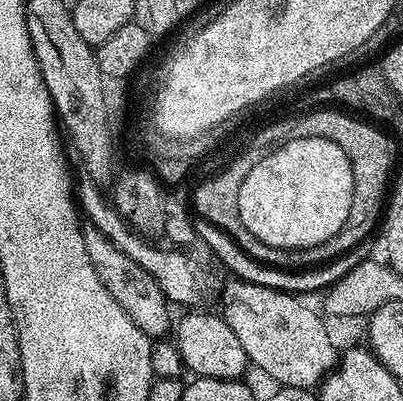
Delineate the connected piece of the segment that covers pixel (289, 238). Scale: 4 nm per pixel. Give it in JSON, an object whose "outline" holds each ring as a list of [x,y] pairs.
{"outline":[[[302,137],[298,141],[282,143],[279,147],[262,155],[264,156],[249,171],[247,168],[243,172],[242,189],[238,189],[238,213],[242,217],[242,225],[246,225],[246,229],[250,229],[250,233],[254,233],[254,237],[258,237],[258,241],[283,251],[305,251],[308,247],[322,247],[331,244],[333,242],[331,239],[341,234],[342,225],[346,225],[350,213],[350,201],[354,193],[354,173],[346,153],[342,153],[342,149],[338,149],[338,145],[334,145],[334,141],[326,141],[322,137]]]}

